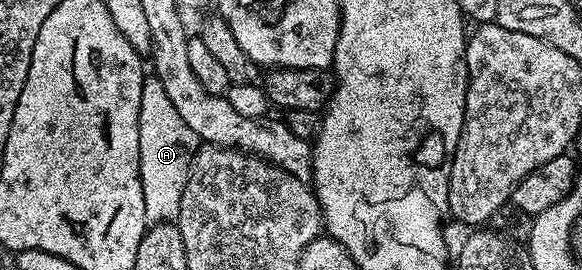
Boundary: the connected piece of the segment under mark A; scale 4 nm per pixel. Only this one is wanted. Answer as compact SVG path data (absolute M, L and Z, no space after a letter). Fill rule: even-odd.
M150 76L143 81L139 126L141 187L144 189L146 221L149 225L177 221L184 188L193 170L200 141L170 101L164 84L158 77Z

